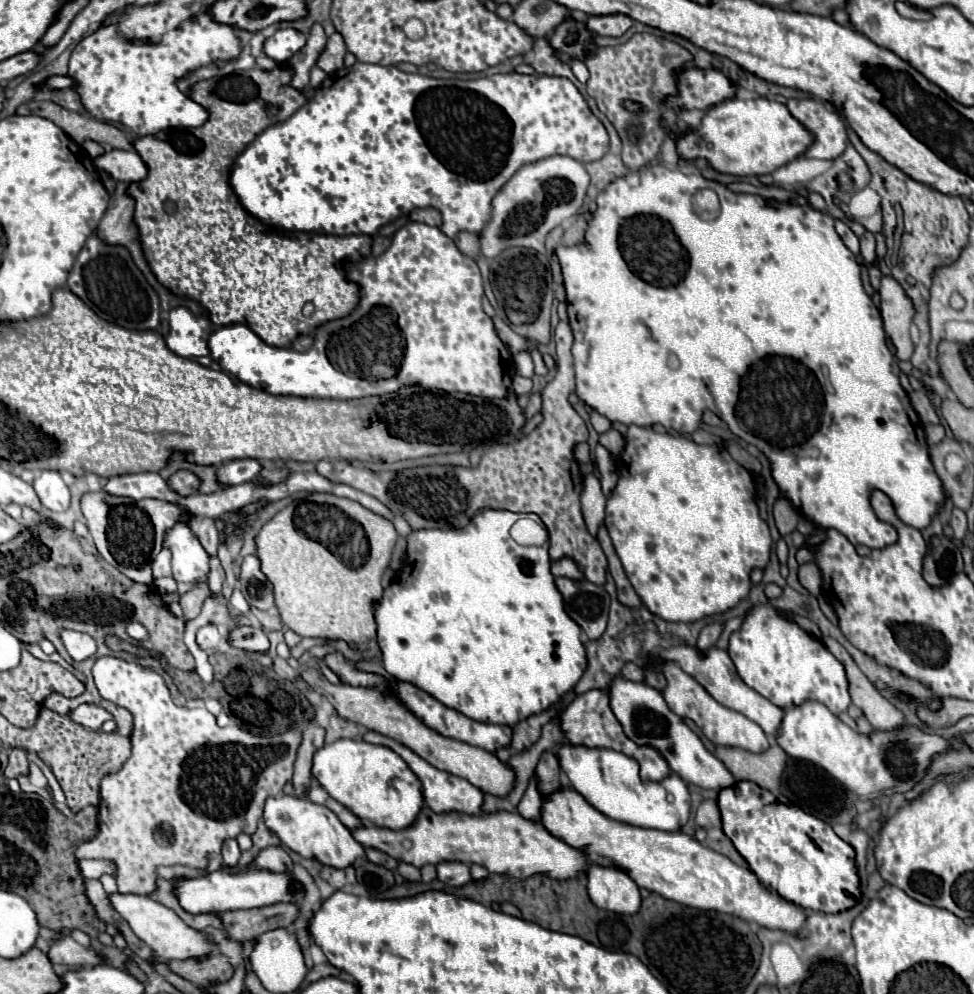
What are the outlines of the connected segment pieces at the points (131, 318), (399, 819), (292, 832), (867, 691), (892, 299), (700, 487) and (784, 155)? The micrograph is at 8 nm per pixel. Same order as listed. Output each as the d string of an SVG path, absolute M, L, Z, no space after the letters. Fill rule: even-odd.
M96 232L78 254L68 276L68 288L98 316L122 328L156 330L160 324L160 298L134 264L130 250L120 244L102 242Z
M336 740L332 744L322 746L314 754L314 778L320 786L348 810L352 810L360 820L372 822L384 828L408 828L414 824L418 812L424 806L424 798L420 792L418 776L408 768L408 764L390 748L368 744L364 740ZM392 780L412 784L412 792L408 786L390 786Z
M276 796L266 802L264 808L266 826L296 854L302 858L312 858L332 868L352 866L354 860L364 856L364 846L354 840L352 832L338 820L338 816L326 806L314 804L304 798L294 796Z
M824 636L822 642L844 664L850 698L858 708L862 708L864 716L870 720L874 730L900 728L904 724L902 712L874 688L874 684L860 672L852 656L830 636Z
M882 276L878 292L882 298L880 310L882 310L884 330L892 338L898 350L898 358L910 360L914 352L914 344L910 340L910 324L914 318L912 300L906 296L904 288L892 276Z
M632 424L616 468L620 468L618 484L608 498L604 526L628 580L652 614L668 622L694 622L726 612L748 596L750 572L768 564L772 538L760 518L752 474L724 446L702 446L684 436L658 434Z
M732 98L712 106L702 120L702 128L688 132L678 140L676 146L678 154L686 160L700 158L704 146L704 158L718 172L736 176L760 176L772 174L776 168L796 160L808 150L812 142L814 138L810 130L802 126L784 104L766 98Z

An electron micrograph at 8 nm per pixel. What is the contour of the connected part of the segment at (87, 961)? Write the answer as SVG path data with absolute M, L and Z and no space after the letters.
M64 936L60 940L50 942L50 950L48 950L48 958L52 960L52 964L66 964L66 966L96 966L102 964L102 958L90 948L80 946L78 942L74 942L70 936Z

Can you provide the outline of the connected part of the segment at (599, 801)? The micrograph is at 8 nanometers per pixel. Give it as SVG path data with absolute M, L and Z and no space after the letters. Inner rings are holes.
M562 744L560 748L560 766L570 778L572 786L590 802L594 808L598 808L602 814L632 824L632 826L642 826L642 828L656 828L656 830L666 830L666 832L676 832L680 830L688 820L690 820L690 792L680 776L668 776L662 782L642 782L638 780L638 762L630 760L630 756L622 756L622 752L614 752L608 748L586 748L586 746L570 746Z

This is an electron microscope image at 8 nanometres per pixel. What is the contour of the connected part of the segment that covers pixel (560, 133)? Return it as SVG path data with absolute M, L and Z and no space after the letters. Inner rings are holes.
M356 62L350 68L342 68L316 88L314 96L294 112L286 122L276 122L266 128L234 162L230 184L240 198L242 206L262 220L268 226L278 226L284 230L298 230L298 232L324 232L334 236L346 234L374 234L380 226L392 222L394 218L410 214L414 208L438 208L442 214L442 232L454 238L458 232L474 232L480 234L490 220L492 214L492 198L500 192L500 188L512 178L512 174L528 162L536 162L554 154L570 156L582 164L600 160L610 148L608 132L604 124L590 112L588 102L578 92L578 88L564 76L548 76L548 74L494 74L476 80L460 80L460 78L428 78L422 74L406 74L396 66L380 66L380 64L366 64Z

